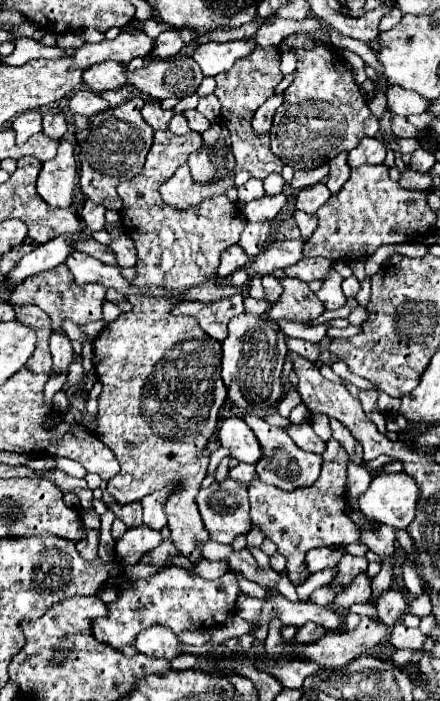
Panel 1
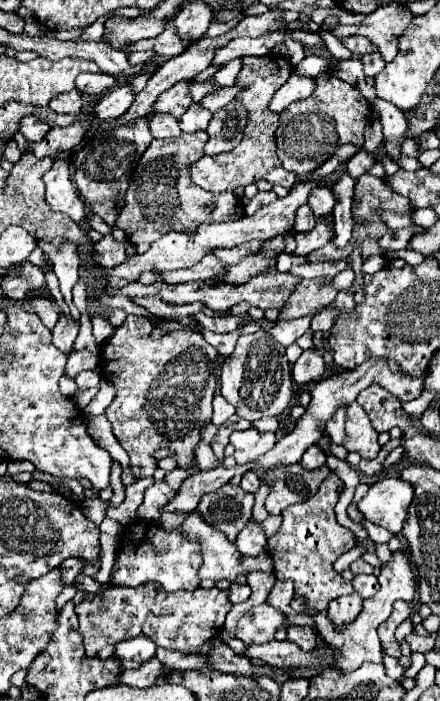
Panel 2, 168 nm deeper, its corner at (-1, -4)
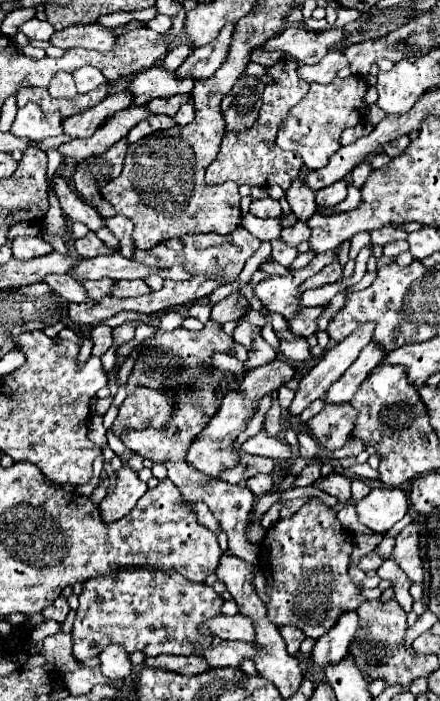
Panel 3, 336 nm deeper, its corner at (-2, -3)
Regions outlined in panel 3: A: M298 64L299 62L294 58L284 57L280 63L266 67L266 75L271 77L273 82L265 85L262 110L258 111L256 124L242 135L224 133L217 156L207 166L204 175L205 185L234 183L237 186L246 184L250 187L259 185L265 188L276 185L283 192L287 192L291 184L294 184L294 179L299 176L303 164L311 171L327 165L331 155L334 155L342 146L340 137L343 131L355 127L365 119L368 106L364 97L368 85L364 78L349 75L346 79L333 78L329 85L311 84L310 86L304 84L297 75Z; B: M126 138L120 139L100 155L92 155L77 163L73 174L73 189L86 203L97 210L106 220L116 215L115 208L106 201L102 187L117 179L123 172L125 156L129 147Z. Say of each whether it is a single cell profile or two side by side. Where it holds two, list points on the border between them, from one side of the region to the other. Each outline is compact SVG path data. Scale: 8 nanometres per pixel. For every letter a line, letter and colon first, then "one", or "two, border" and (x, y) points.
A: two, border (309, 85), (305, 94), (280, 123), (275, 137), (278, 146), (297, 153), (303, 163)
B: one

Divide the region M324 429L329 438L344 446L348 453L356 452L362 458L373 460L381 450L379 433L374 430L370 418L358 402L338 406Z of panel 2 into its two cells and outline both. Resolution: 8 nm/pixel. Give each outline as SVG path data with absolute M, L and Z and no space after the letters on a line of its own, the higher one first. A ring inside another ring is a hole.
M355 401L347 405L345 438L341 446L344 446L348 453L356 452L362 458L373 460L381 450L378 436L379 433L374 430L362 406Z
M340 405L337 411L334 412L334 416L325 424L324 429L328 433L329 438L336 444L341 444L345 438L345 415L347 405Z

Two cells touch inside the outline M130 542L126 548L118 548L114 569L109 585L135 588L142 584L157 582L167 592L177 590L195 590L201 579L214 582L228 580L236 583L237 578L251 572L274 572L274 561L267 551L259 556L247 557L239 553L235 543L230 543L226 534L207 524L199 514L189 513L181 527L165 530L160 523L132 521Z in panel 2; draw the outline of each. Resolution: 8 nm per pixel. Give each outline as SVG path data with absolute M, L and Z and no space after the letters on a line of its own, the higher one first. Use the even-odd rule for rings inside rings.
M189 513L181 525L182 535L185 538L193 539L199 542L203 563L199 570L200 579L210 579L214 582L228 580L228 582L236 583L237 578L243 575L248 575L251 572L260 570L261 572L274 572L274 561L271 560L270 554L267 551L262 552L259 556L247 557L239 553L235 543L230 543L226 534L216 530L207 524L199 514Z
M132 521L130 527L130 542L126 548L118 548L114 569L110 576L109 585L135 588L142 584L157 582L167 592L177 590L195 590L199 588L199 570L203 563L203 556L199 542L185 538L181 527L165 530L160 523Z

